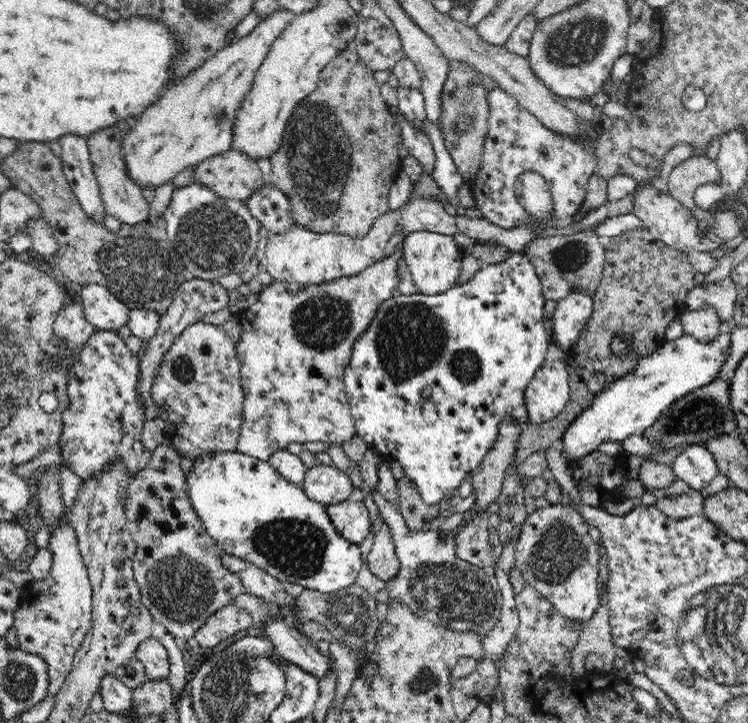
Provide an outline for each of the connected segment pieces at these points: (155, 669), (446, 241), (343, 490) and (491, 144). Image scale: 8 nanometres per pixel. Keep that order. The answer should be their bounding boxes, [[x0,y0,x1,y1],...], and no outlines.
[[134,637,170,681],[401,231,462,294],[300,465,355,506],[470,87,597,230]]

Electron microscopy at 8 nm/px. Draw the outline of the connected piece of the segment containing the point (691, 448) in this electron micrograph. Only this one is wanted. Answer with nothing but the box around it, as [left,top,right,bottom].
[673,444,719,490]

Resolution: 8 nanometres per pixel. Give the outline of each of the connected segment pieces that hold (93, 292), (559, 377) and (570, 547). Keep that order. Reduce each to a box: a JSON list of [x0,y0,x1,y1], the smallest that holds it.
[[81,284,129,331],[524,360,570,425],[515,504,601,622]]

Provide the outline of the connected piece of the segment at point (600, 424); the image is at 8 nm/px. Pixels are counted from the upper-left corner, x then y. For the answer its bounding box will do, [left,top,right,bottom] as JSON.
[558,330,731,462]

